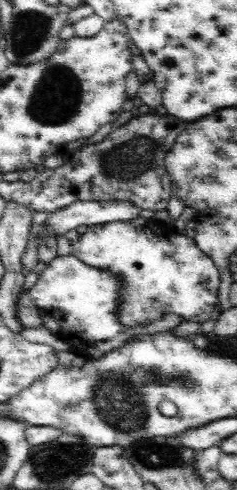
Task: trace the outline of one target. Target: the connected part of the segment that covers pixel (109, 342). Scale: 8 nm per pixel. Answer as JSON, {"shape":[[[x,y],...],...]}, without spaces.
{"shape":[[[73,254],[60,255],[46,261],[45,270],[39,274],[35,285],[31,287],[30,297],[37,309],[54,317],[60,326],[59,338],[72,346],[75,354],[86,360],[96,360],[105,353],[135,342],[138,338],[147,338],[159,333],[172,331],[181,323],[178,315],[161,317],[157,323],[149,322],[142,327],[123,329],[114,318],[115,301],[119,297],[117,280],[107,270],[89,268]]]}

